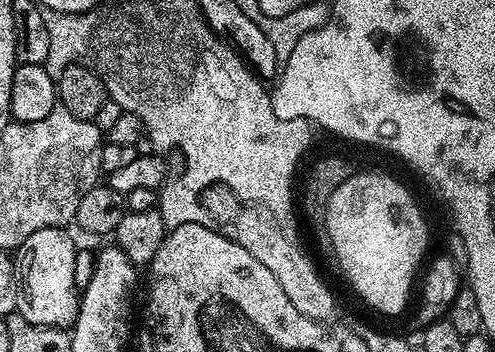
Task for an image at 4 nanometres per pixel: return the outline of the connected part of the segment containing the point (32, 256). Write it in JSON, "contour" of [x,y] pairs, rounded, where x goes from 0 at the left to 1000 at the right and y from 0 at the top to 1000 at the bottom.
{"contour":[[[129,645],[71,653],[32,707],[34,886],[65,920],[137,935],[156,912],[160,827],[152,807],[152,750],[160,705],[131,659],[137,656]]]}

